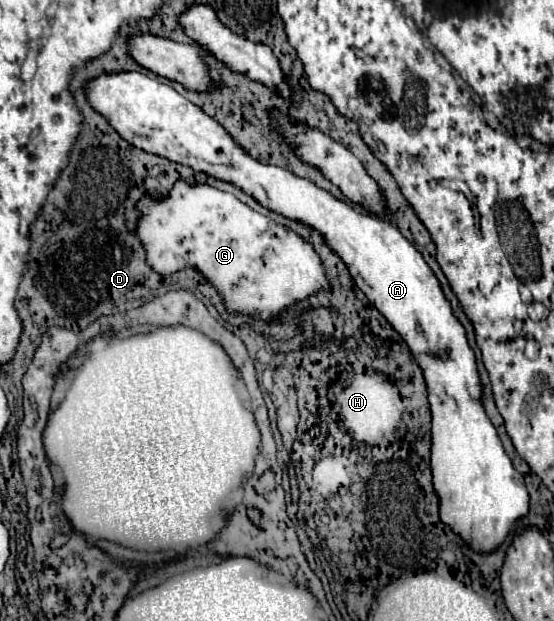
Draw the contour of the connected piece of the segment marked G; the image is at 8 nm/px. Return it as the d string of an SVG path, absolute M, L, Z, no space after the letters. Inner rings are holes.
M179 181L179 185L171 189L171 197L167 197L167 201L147 205L147 217L143 217L143 225L139 225L139 239L147 249L147 263L157 273L167 275L185 267L201 271L211 283L215 283L231 313L251 313L259 319L271 319L291 303L305 299L321 287L329 287L323 277L321 259L305 239L287 227L277 225L267 215L249 209L231 193L223 193L209 185L191 187Z

